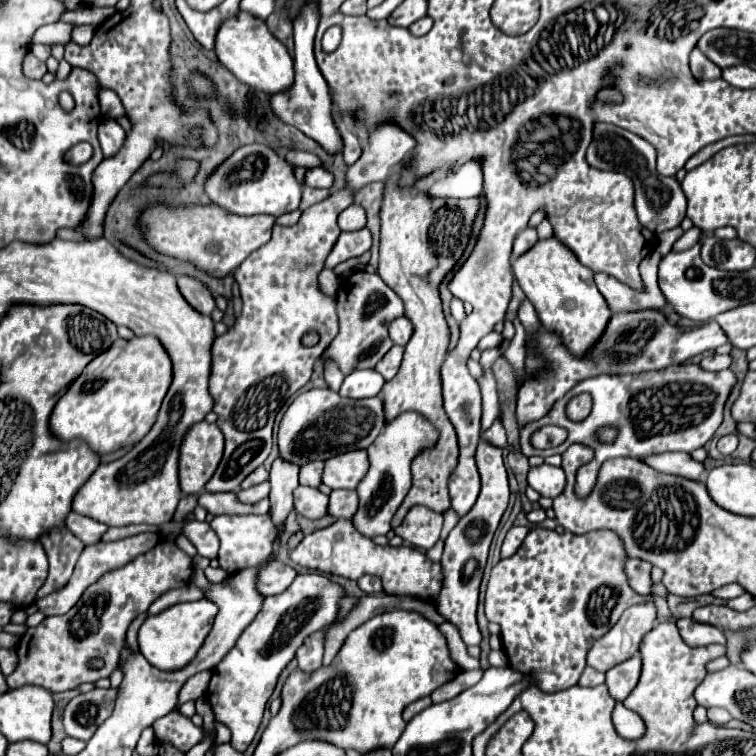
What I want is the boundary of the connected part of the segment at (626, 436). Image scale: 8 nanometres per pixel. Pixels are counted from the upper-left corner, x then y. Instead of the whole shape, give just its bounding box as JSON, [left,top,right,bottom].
[519,364,737,496]

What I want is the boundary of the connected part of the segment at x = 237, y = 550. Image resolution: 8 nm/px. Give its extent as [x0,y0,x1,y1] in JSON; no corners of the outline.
[211,514,279,574]

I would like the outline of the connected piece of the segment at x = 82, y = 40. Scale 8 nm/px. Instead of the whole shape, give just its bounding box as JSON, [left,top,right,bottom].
[73,26,95,46]

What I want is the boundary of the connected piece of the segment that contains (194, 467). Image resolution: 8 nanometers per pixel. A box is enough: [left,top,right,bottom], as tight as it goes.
[179,422,223,495]

